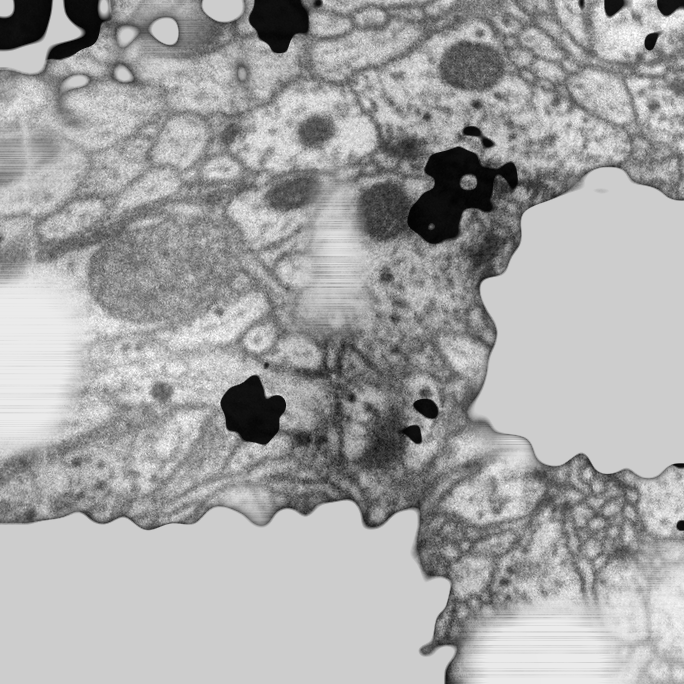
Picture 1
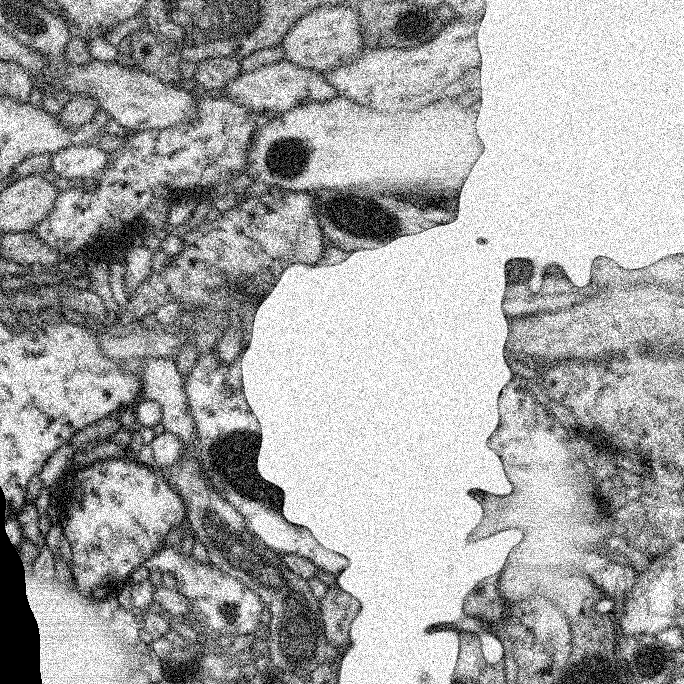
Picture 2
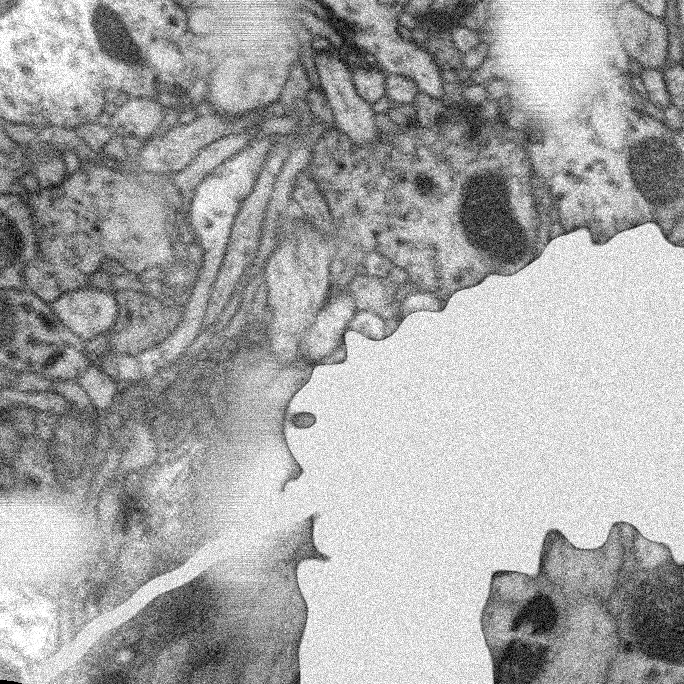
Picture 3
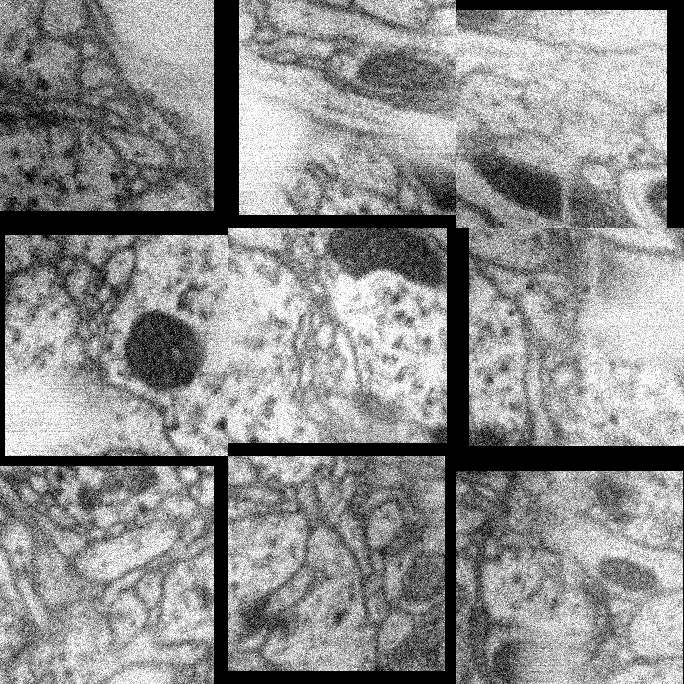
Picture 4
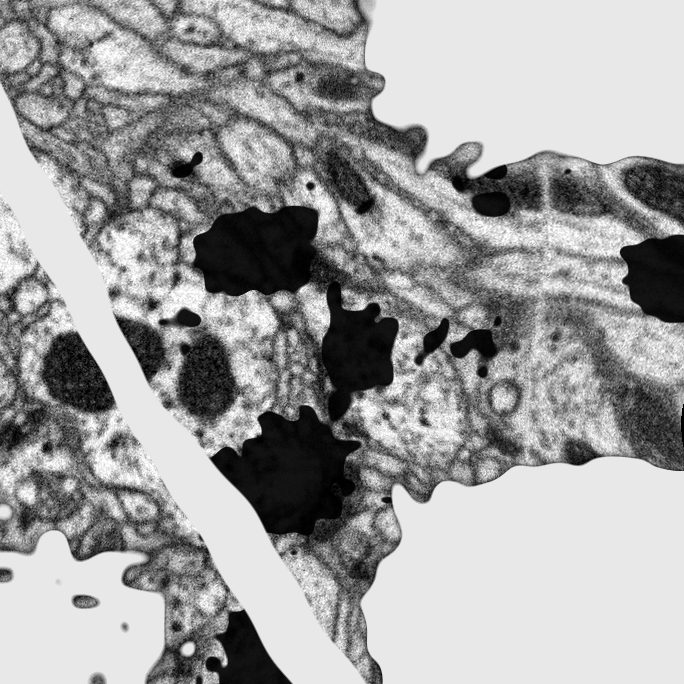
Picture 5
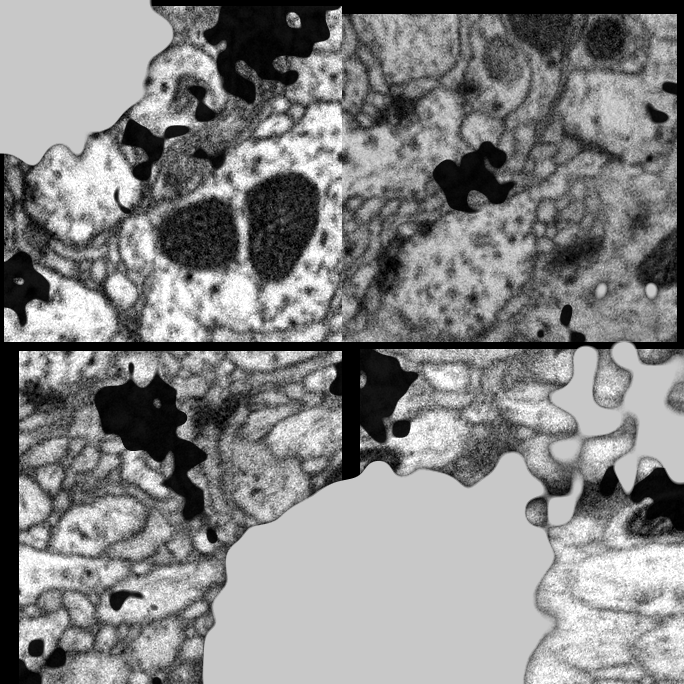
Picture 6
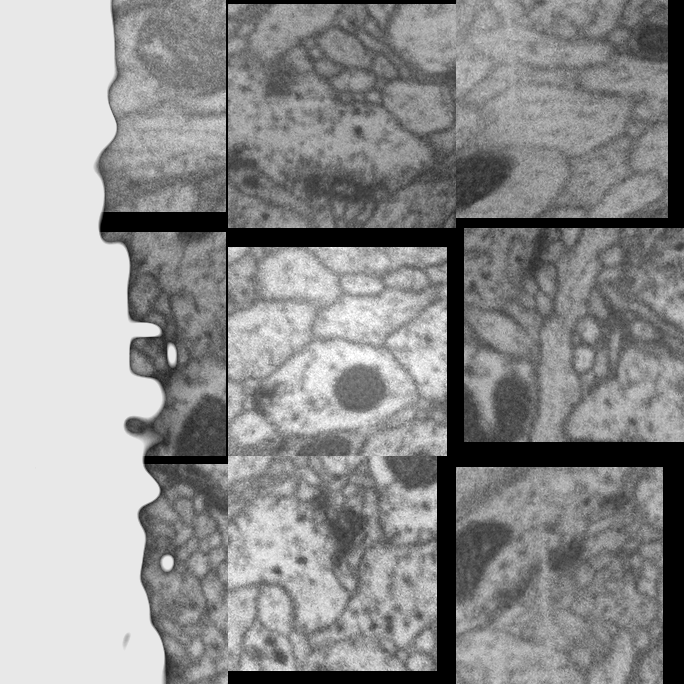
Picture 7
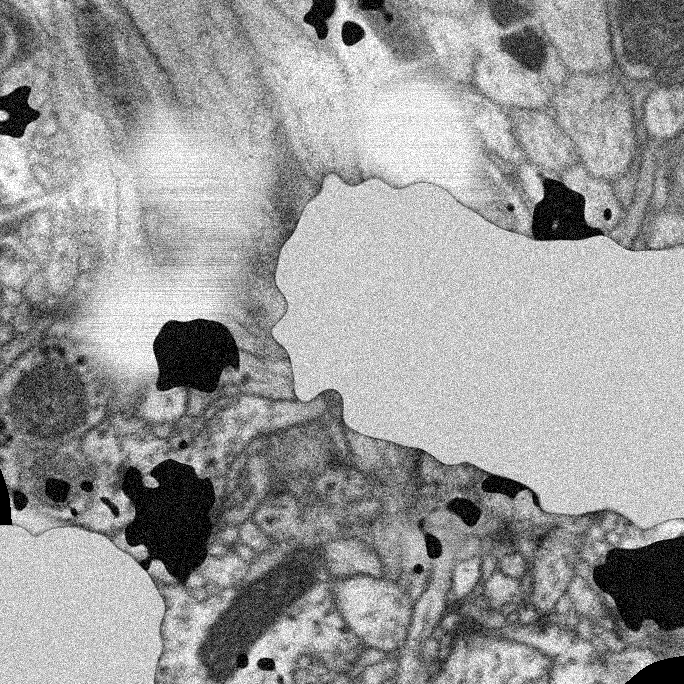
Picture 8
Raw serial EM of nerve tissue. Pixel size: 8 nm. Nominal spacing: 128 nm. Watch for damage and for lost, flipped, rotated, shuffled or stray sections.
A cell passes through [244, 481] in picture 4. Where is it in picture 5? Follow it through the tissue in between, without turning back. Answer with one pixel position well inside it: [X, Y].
[140, 508]

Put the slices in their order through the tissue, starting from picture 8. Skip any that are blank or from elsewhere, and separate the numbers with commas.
8, 3, 1, 7, 2, 6, 5, 4

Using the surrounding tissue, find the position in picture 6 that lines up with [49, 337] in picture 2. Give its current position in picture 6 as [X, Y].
[30, 365]

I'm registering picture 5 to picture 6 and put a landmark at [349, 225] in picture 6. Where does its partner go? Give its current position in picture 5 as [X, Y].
[282, 408]

